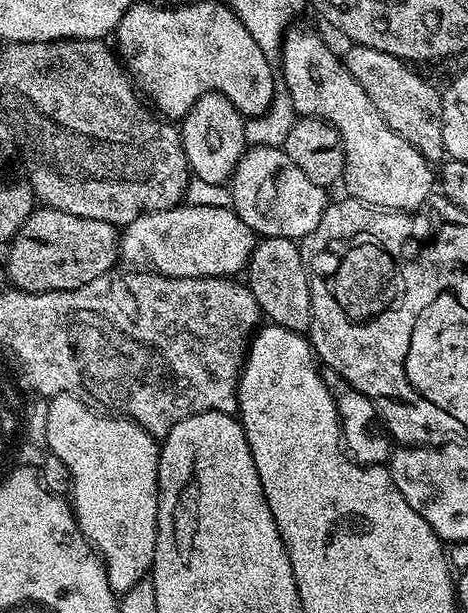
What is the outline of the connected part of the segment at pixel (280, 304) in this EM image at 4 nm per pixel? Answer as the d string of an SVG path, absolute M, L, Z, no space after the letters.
M262 238L255 241L244 278L252 296L256 296L256 304L273 325L288 328L300 335L309 331L312 320L310 276L306 273L306 261L303 260L299 243L295 239Z

